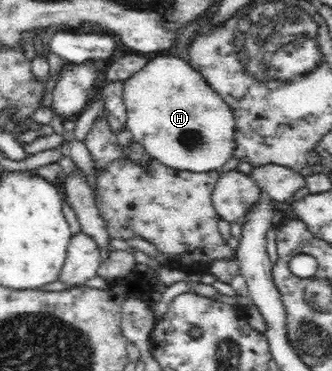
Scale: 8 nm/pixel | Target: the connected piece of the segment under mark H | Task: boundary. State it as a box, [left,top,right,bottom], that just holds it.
[122,56,236,172]

